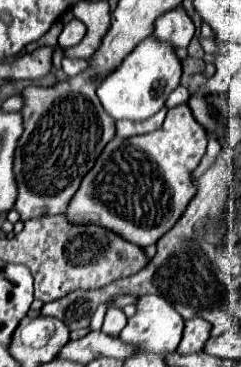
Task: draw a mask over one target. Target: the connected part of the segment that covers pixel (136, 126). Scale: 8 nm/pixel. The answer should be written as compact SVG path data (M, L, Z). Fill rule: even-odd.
M166 107L156 113L152 119L146 121L116 121L116 137L134 137L134 135L142 135L156 131L162 125L166 116Z

